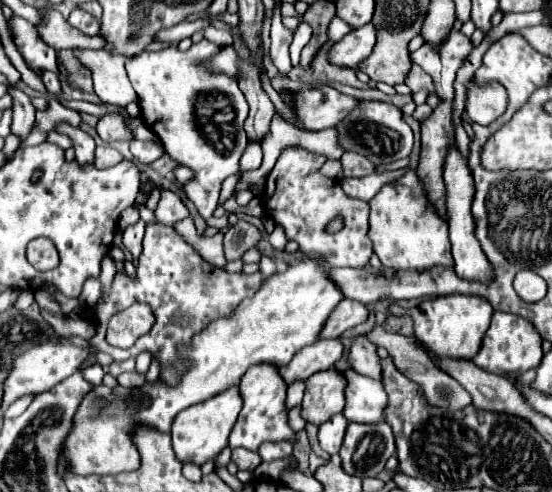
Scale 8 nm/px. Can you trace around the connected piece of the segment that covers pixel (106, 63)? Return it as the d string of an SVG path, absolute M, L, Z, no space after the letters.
M73 50L73 52L75 56L79 56L79 60L83 60L83 64L91 68L95 94L99 96L101 102L115 104L121 108L126 106L125 110L129 115L140 116L137 96L135 90L131 88L131 82L127 80L125 60L121 56L119 58L113 54L103 56L103 52L97 50Z

